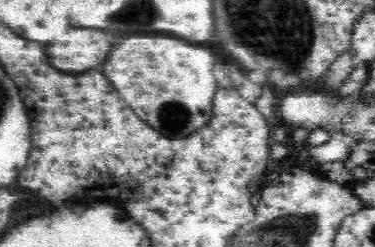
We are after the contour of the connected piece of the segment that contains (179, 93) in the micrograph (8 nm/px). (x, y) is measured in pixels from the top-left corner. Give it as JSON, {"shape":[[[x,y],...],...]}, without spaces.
{"shape":[[[127,35],[109,53],[103,73],[117,94],[164,136],[188,136],[208,123],[219,84],[213,76],[215,57],[209,49],[161,35]]]}

